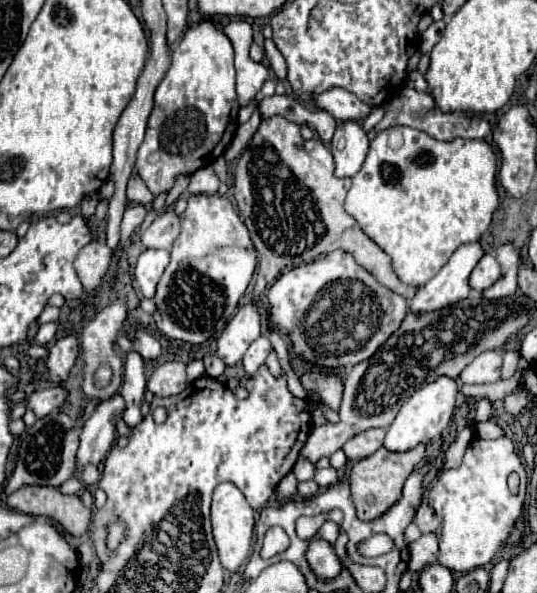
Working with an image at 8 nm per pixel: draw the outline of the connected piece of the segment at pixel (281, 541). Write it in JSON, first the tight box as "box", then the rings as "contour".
{"box":[260,526,290,558],"contour":[[[272,526],[264,536],[264,544],[262,544],[260,556],[262,558],[272,558],[274,554],[286,550],[288,544],[290,544],[290,540],[288,540],[286,532],[282,528],[278,528],[278,526]]]}

